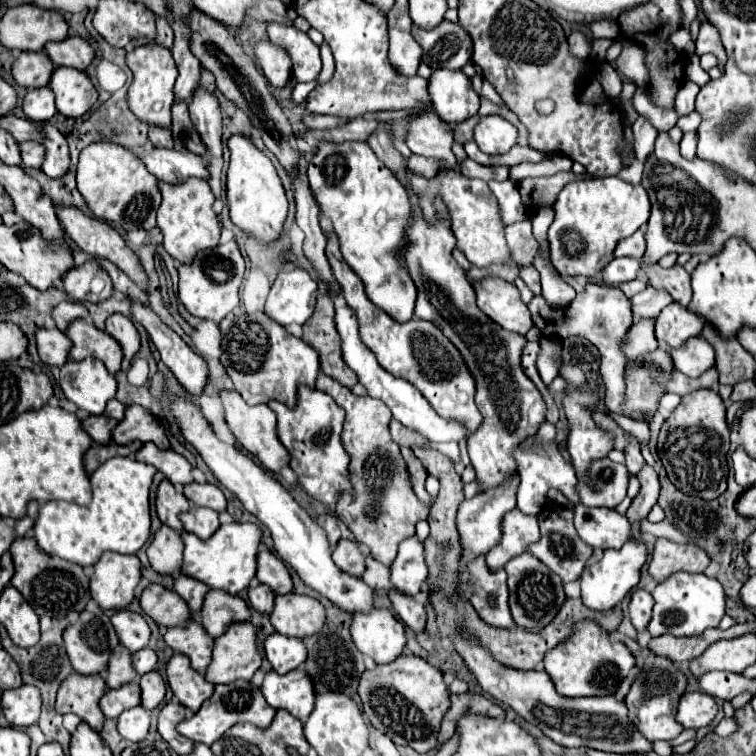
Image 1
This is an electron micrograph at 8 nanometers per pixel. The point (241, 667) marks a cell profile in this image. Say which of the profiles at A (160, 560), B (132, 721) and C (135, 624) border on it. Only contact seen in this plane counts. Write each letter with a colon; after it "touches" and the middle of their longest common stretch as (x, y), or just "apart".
A: apart
B: apart
C: apart

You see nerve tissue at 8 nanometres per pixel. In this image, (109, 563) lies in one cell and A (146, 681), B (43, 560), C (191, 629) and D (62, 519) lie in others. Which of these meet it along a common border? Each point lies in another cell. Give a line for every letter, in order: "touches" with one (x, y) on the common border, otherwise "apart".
A: apart
B: touches (88, 585)
C: apart
D: touches (111, 551)

